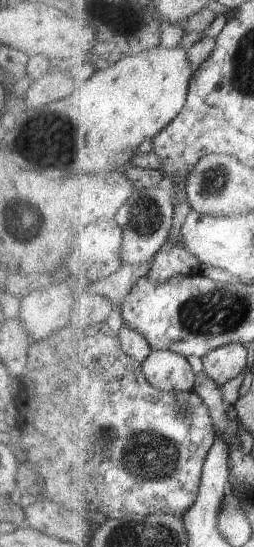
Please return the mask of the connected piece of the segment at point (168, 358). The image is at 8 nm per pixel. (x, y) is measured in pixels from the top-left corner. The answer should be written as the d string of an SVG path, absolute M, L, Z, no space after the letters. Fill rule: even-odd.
M153 350L143 363L145 377L160 390L169 393L193 392L196 374L190 361L169 350Z

